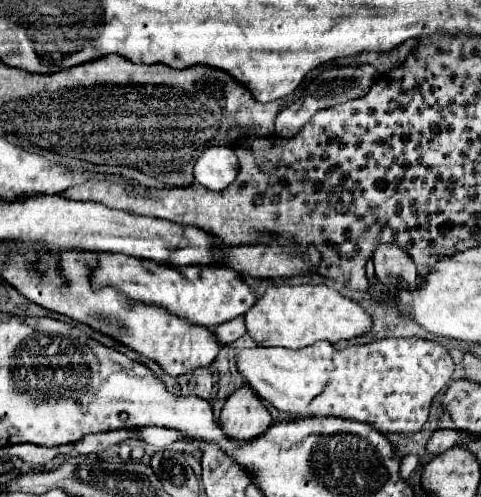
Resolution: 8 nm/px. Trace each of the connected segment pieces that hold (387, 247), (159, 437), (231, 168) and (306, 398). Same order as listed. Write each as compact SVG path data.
M379 243L373 251L375 273L395 273L397 277L407 277L415 281L417 269L411 255L397 243Z
M141 427L139 429L141 439L147 441L149 445L153 445L159 451L165 451L173 441L181 441L183 435L177 435L171 429L163 429L163 427Z
M231 147L207 149L193 167L195 181L207 189L225 189L237 173L237 161Z
M391 337L369 345L347 345L345 349L337 349L327 341L319 341L303 349L251 347L241 351L235 361L237 369L245 377L245 383L251 385L253 391L261 399L267 399L275 409L281 409L295 417L341 417L361 421L389 439L409 439L423 429L433 397L447 387L455 369L451 355L423 337Z

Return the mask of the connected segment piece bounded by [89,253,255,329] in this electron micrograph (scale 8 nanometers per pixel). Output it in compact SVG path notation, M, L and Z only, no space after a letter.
M99 253L97 265L91 267L89 283L93 291L103 291L111 287L117 293L125 295L131 303L157 305L163 307L167 313L189 321L191 325L201 325L209 329L239 315L245 315L247 309L251 309L251 305L255 303L255 297L251 289L243 283L241 275L219 265L175 267L171 263L157 263L131 255Z

